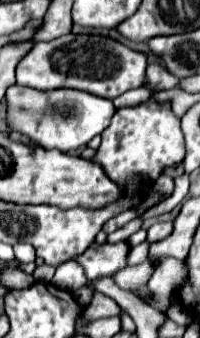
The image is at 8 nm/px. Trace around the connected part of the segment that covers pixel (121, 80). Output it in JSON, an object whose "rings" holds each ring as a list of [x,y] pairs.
{"rings":[[[65,34],[51,42],[37,42],[37,46],[33,46],[33,50],[17,66],[17,84],[35,90],[75,88],[113,100],[131,88],[145,86],[145,68],[147,54],[135,52],[113,38],[91,34]]]}

